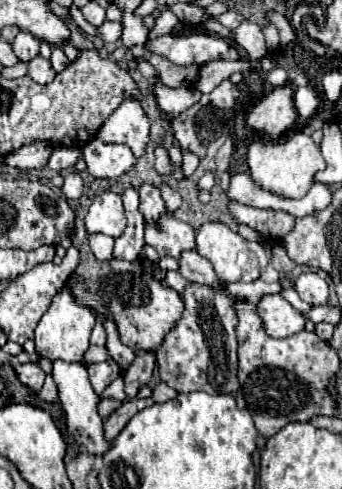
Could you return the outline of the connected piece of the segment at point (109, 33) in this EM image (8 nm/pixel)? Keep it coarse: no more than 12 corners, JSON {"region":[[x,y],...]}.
{"region":[[104,22],[98,37],[104,43],[116,42],[122,36],[120,22]]}

